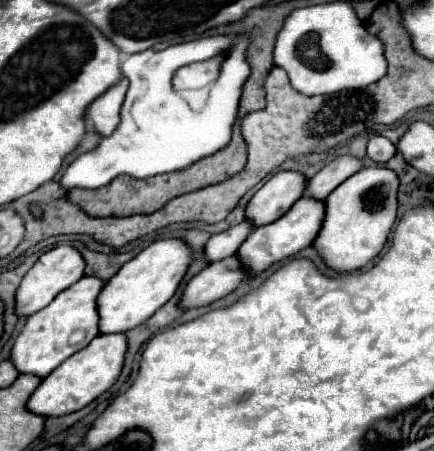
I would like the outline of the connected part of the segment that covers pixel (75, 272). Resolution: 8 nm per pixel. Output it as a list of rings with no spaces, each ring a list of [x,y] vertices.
[[[60,245],[60,247],[46,251],[44,255],[40,255],[40,259],[34,263],[34,267],[26,273],[26,277],[22,279],[22,283],[16,291],[16,307],[18,307],[16,313],[18,315],[32,315],[32,313],[44,309],[46,305],[52,303],[52,299],[60,291],[74,285],[82,275],[84,275],[84,257],[80,257],[80,251],[76,247]]]

